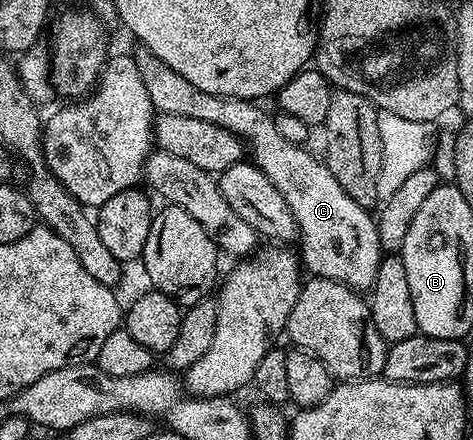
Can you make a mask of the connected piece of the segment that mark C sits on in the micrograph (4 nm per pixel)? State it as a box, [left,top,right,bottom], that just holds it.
[134,47,382,289]

